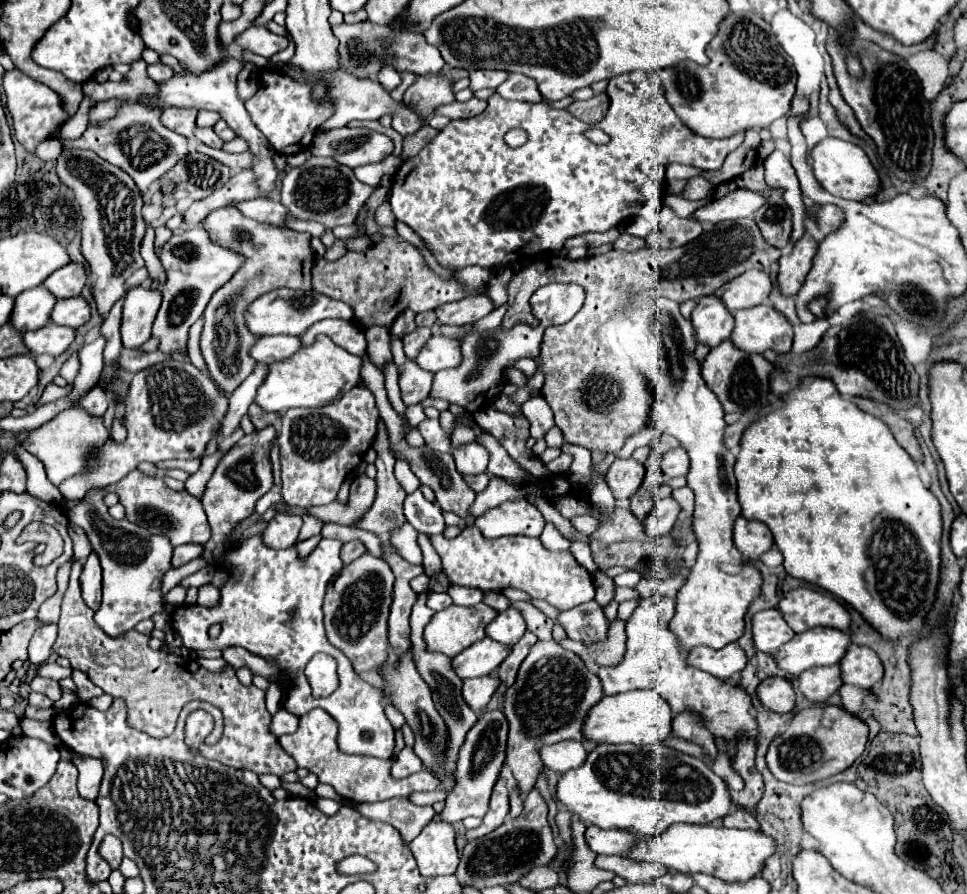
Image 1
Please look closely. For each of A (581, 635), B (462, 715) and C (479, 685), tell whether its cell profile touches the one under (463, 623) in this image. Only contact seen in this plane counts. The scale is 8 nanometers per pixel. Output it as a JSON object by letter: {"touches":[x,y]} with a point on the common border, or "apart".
{"A":"apart","B":{"touches":[427,644]},"C":"apart"}

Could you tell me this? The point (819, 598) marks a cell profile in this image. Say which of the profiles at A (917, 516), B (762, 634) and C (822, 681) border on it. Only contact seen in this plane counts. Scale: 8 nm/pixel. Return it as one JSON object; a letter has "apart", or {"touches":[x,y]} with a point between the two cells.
{"A":{"touches":[836,597]},"B":{"touches":[785,620]},"C":"apart"}

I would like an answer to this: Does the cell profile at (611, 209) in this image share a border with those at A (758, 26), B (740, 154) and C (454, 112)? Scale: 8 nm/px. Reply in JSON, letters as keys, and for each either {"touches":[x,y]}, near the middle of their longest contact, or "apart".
{"A":{"touches":[679,116]},"B":{"touches":[726,155]},"C":{"touches":[473,116]}}

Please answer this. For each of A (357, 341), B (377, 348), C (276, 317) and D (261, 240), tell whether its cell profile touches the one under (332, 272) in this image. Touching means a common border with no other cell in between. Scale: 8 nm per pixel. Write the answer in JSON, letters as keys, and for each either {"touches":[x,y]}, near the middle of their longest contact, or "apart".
{"A":{"touches":[359,324]},"B":{"touches":[378,324]},"C":{"touches":[335,299]},"D":{"touches":[310,274]}}

